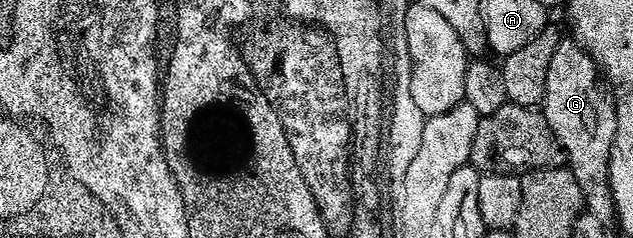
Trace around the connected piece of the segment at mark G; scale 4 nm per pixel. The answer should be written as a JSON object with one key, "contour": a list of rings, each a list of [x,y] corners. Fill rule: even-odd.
{"contour":[[[562,39],[551,54],[543,102],[543,125],[553,132],[554,139],[569,156],[567,168],[575,175],[575,183],[579,183],[579,191],[585,200],[584,208],[600,221],[612,222],[615,210],[609,186],[609,160],[617,130],[617,116],[612,96],[599,76],[597,64],[572,39]]]}

